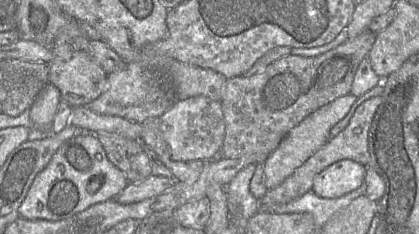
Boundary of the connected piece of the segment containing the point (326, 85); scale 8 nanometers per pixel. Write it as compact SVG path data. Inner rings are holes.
M366 30L320 55L302 57L290 54L271 63L262 72L252 76L237 76L227 79L221 99L225 135L218 157L231 159L253 155L260 158L261 163L264 163L288 132L305 117L320 107L350 93L355 72L361 61L368 57L375 39L376 34Z

